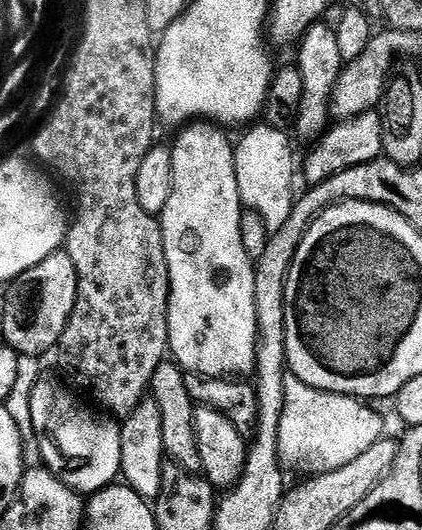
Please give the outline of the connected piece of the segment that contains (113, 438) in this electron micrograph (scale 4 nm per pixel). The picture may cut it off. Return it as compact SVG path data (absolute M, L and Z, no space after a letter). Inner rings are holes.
M43 373L33 386L31 429L35 431L41 449L42 466L80 495L90 497L120 478L120 424L113 421L110 414L100 413L94 406L86 407L74 395L76 392L62 378L59 379Z

